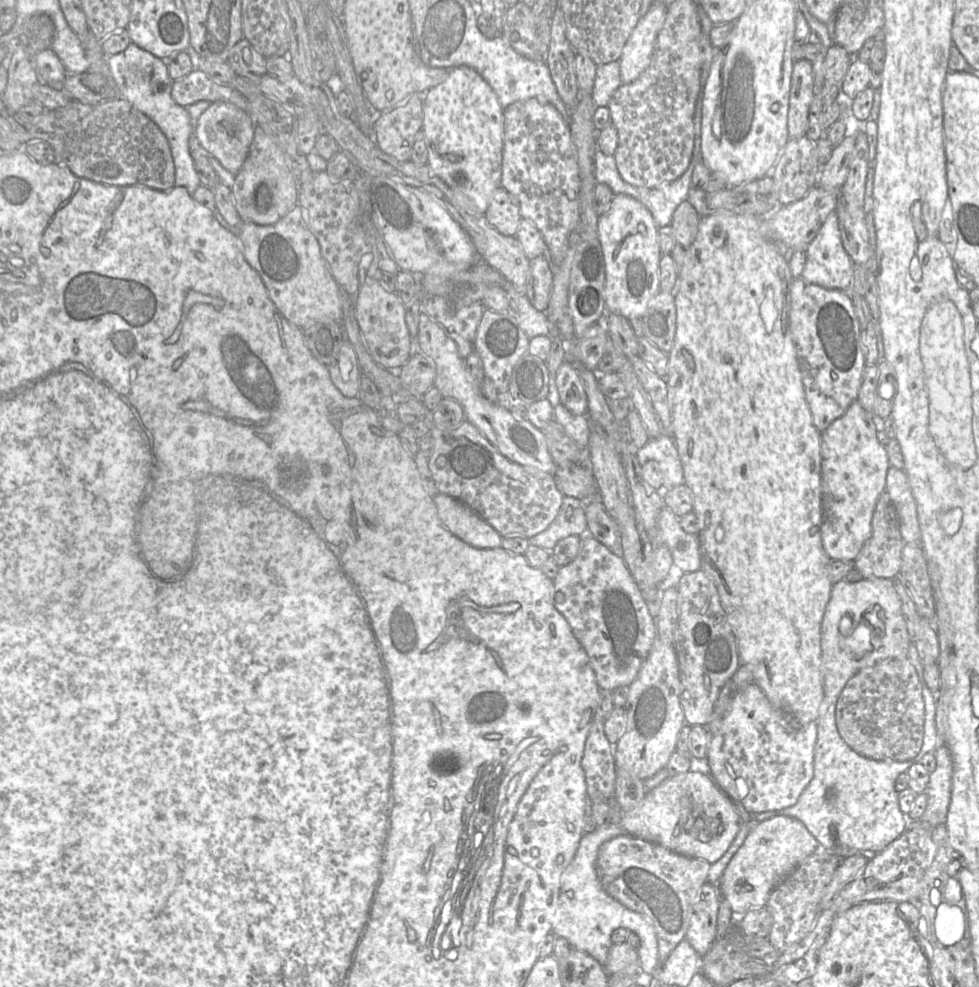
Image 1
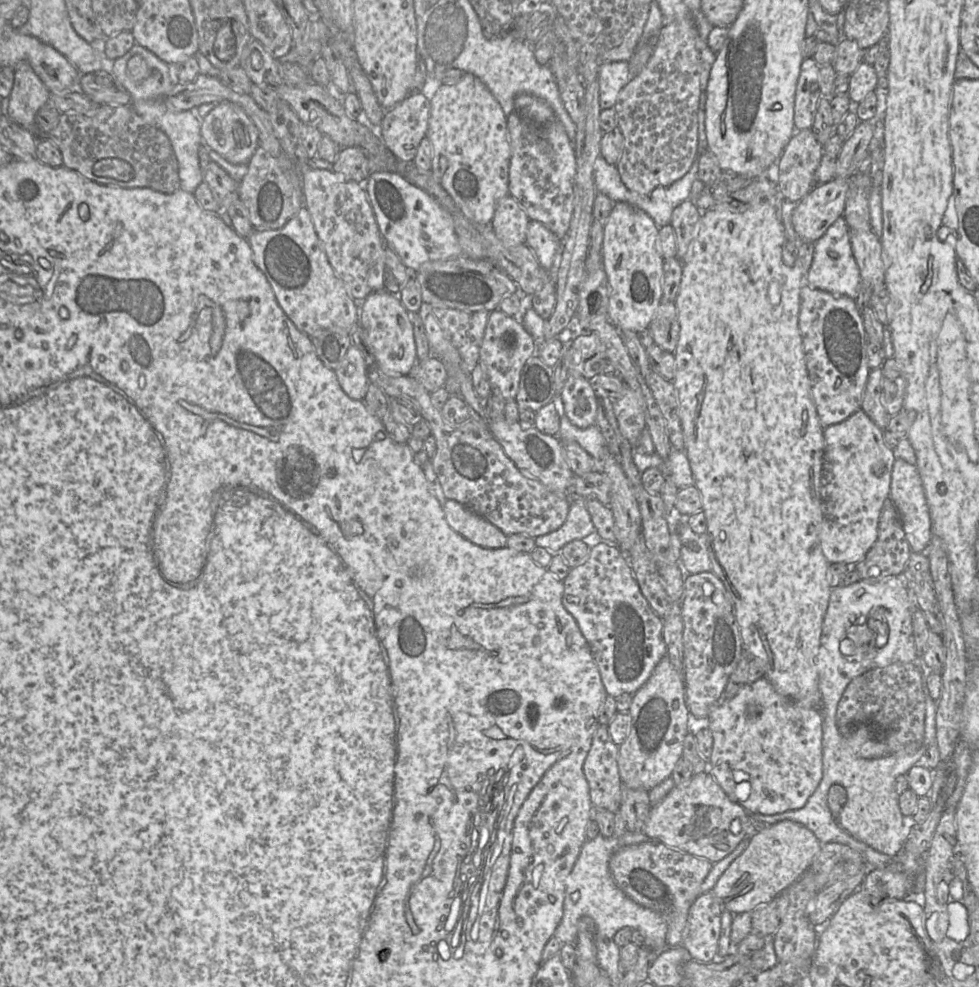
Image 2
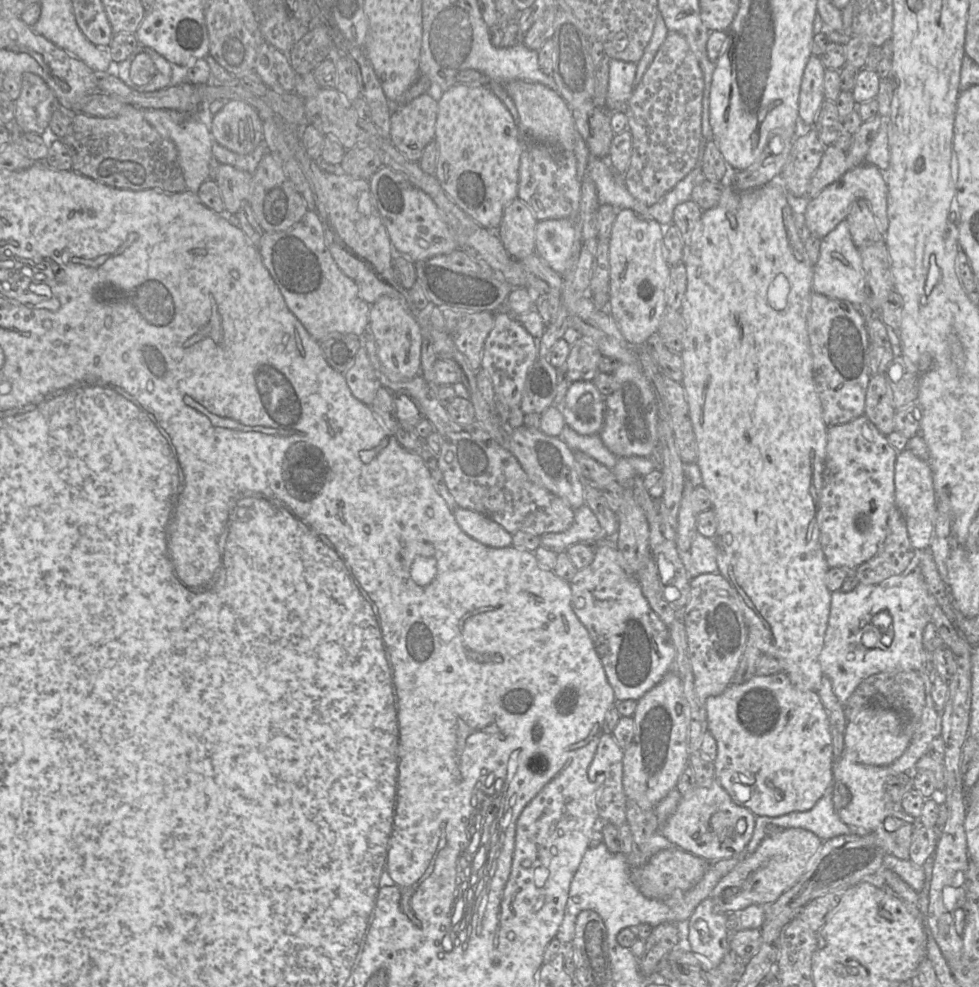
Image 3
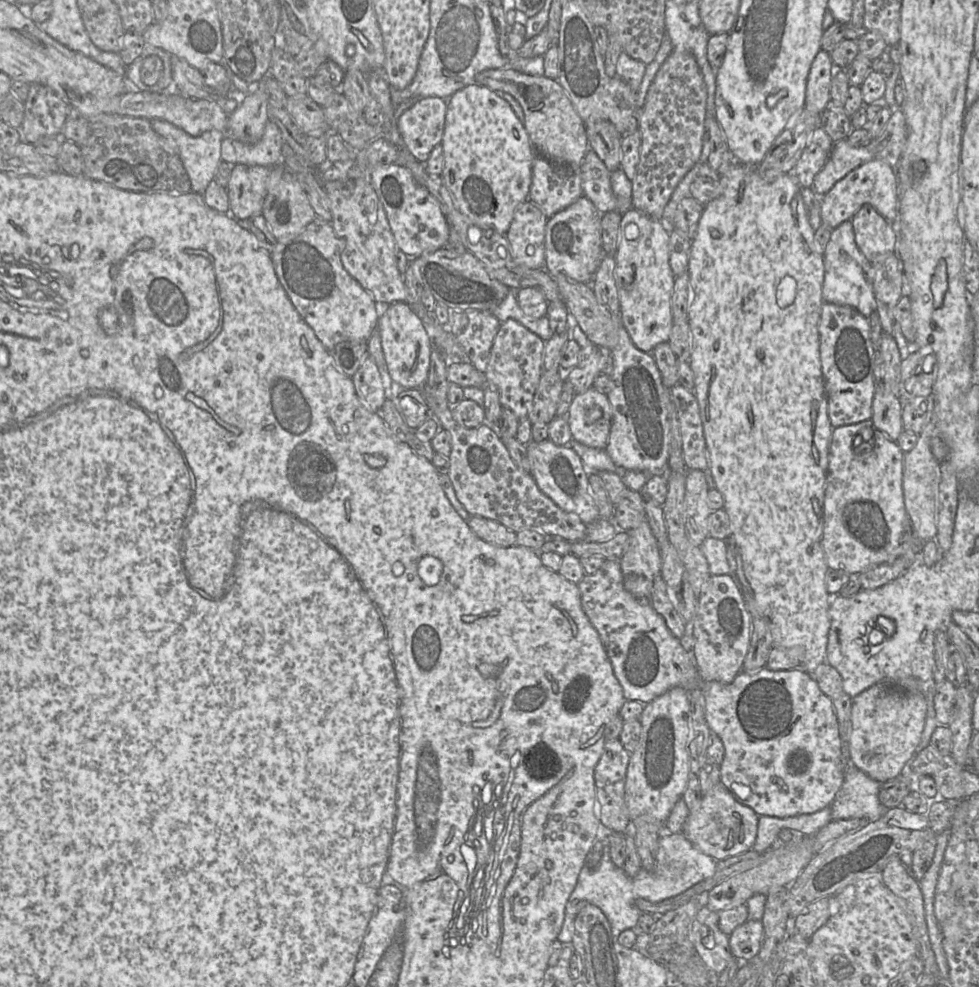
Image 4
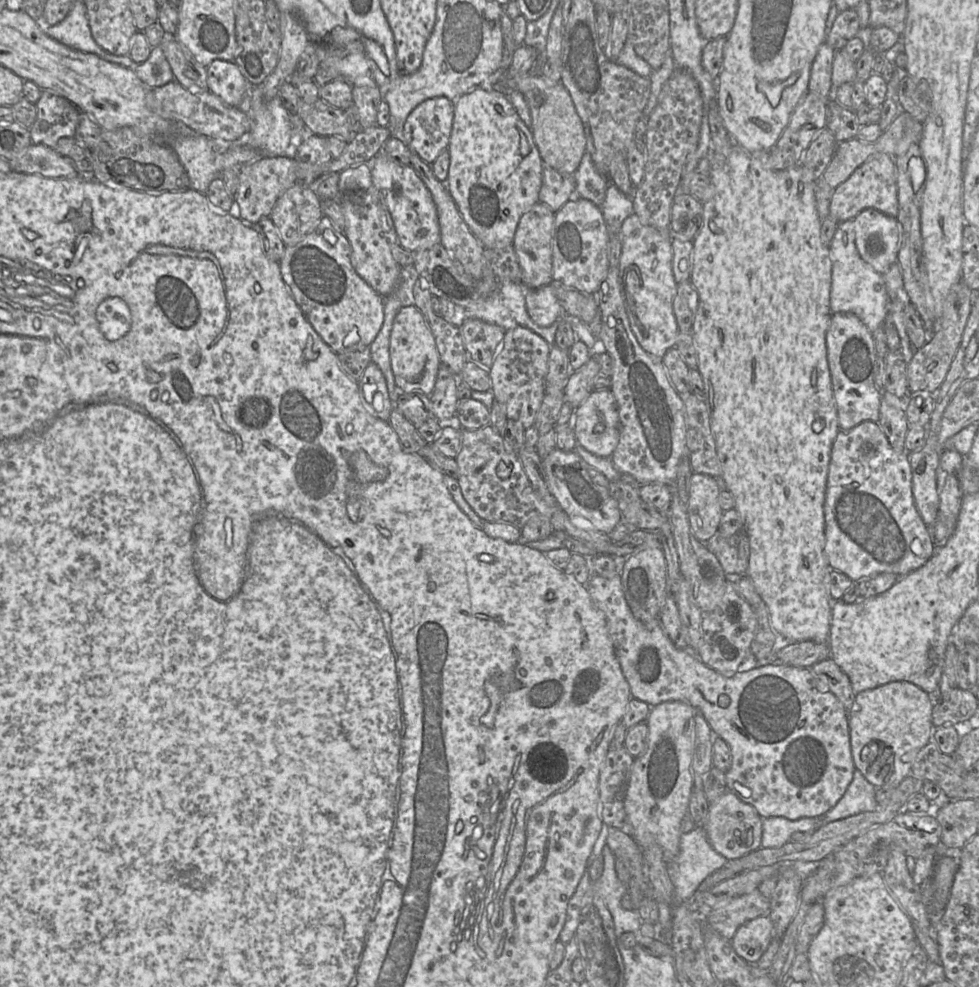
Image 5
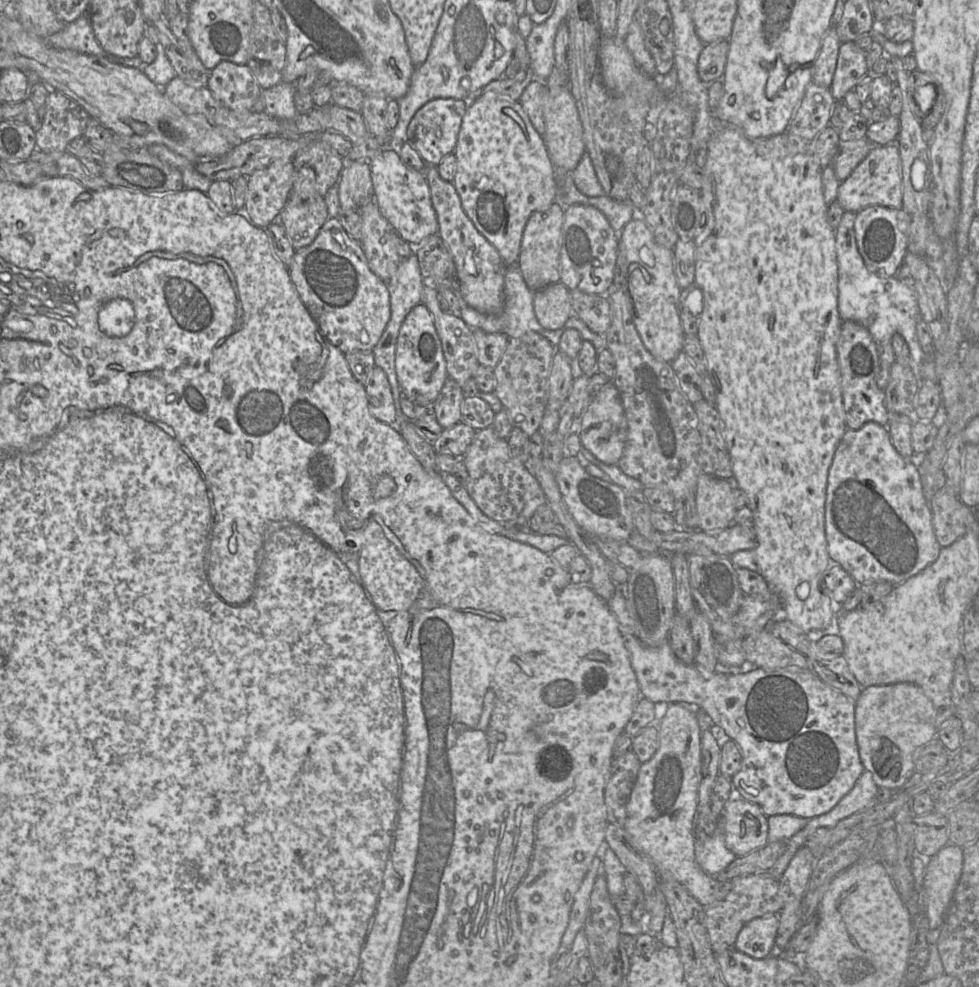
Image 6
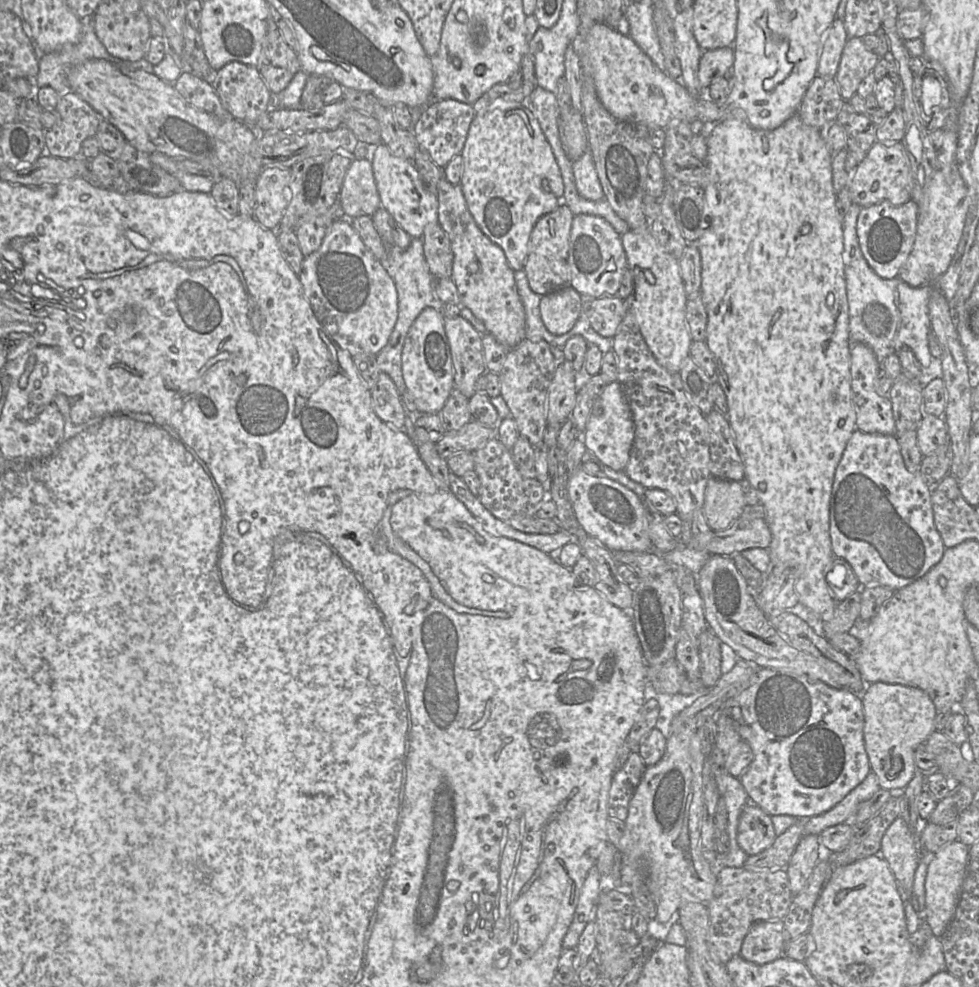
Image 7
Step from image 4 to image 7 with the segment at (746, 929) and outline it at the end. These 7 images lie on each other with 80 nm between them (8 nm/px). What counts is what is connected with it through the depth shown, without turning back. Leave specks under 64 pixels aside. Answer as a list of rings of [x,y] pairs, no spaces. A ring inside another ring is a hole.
[[[760,921],[745,936],[740,955],[748,962],[763,965],[784,955],[785,946],[783,921]]]

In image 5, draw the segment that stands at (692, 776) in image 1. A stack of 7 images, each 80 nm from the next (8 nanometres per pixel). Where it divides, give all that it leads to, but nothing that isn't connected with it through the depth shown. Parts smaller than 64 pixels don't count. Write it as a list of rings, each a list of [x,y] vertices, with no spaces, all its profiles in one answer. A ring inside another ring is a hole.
[[[727,790],[717,800],[709,803],[703,829],[713,849],[727,860],[733,860],[761,848],[762,820],[753,806]]]

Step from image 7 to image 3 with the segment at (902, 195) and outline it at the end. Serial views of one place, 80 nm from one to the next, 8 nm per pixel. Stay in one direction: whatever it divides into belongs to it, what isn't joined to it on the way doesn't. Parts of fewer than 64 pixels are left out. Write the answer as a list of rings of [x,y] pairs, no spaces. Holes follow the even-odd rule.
[[[868,163],[850,169],[837,181],[825,187],[818,196],[811,198],[804,214],[805,225],[812,235],[822,239],[846,219],[852,204],[858,199],[865,199],[868,202],[877,228],[885,234],[888,229],[888,186],[884,173],[876,166]]]

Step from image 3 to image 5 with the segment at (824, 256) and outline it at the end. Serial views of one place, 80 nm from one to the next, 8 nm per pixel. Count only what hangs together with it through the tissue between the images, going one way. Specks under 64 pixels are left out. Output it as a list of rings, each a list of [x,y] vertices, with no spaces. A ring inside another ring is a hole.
[[[854,219],[838,223],[836,232],[829,245],[829,251],[832,261],[830,290],[830,308],[832,313],[855,314],[871,333],[883,327],[888,307],[888,295],[883,275],[861,258],[855,243]]]

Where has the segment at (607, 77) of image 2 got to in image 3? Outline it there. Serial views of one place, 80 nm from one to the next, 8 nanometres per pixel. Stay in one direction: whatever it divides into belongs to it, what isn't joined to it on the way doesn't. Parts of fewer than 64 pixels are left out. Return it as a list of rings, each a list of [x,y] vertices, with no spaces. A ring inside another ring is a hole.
[[[610,59],[609,82],[605,102],[608,111],[625,113],[628,101],[633,93],[636,71],[637,65],[634,62]]]

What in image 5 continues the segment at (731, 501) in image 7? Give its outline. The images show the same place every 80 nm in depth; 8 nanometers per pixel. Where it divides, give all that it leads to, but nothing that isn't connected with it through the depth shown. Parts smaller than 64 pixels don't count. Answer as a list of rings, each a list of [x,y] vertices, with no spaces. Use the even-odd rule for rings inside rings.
[[[695,472],[691,475],[687,516],[693,535],[704,544],[718,533],[724,512],[719,504],[722,488],[720,480],[710,475]]]

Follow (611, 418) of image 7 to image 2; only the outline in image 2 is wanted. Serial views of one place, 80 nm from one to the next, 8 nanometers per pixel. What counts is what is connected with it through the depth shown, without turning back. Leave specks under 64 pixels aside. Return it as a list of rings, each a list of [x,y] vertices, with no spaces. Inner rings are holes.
[[[569,376],[560,395],[564,414],[572,424],[579,428],[596,425],[599,397],[588,379]]]

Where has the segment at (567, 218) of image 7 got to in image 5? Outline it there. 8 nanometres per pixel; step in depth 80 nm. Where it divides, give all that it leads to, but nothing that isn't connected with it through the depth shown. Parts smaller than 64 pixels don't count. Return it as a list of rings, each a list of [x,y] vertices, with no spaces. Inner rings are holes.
[[[538,202],[525,212],[518,223],[513,248],[522,271],[522,284],[528,289],[536,289],[549,285],[552,273],[552,237],[555,213],[546,204]]]

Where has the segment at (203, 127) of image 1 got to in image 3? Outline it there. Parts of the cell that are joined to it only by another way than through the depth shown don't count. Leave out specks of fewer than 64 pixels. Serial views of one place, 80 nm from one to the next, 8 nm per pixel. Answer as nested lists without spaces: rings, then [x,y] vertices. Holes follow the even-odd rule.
[[[227,100],[211,119],[210,130],[216,143],[246,155],[263,140],[263,124],[256,109],[241,100]]]

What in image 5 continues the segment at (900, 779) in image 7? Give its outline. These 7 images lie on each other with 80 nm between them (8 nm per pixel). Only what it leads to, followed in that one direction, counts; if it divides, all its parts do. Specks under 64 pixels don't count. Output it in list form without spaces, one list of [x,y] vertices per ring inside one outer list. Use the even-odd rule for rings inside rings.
[[[893,681],[856,695],[849,712],[850,744],[856,769],[877,788],[897,788],[911,774],[914,754],[931,741],[933,697],[907,681]]]

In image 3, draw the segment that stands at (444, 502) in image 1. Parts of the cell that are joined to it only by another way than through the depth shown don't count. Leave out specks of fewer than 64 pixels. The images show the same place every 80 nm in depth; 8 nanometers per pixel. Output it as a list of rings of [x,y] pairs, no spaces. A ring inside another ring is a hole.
[[[461,507],[456,508],[453,515],[460,529],[484,546],[490,548],[512,546],[512,534],[485,515]]]

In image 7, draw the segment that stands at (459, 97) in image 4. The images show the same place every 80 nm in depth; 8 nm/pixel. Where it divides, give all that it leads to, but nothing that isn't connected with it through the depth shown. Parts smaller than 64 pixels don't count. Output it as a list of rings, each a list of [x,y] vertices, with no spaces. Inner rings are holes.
[[[495,102],[484,112],[475,112],[460,154],[464,170],[460,185],[477,225],[502,248],[510,267],[524,270],[531,232],[537,221],[562,202],[564,183],[550,144],[534,114],[519,102]]]

